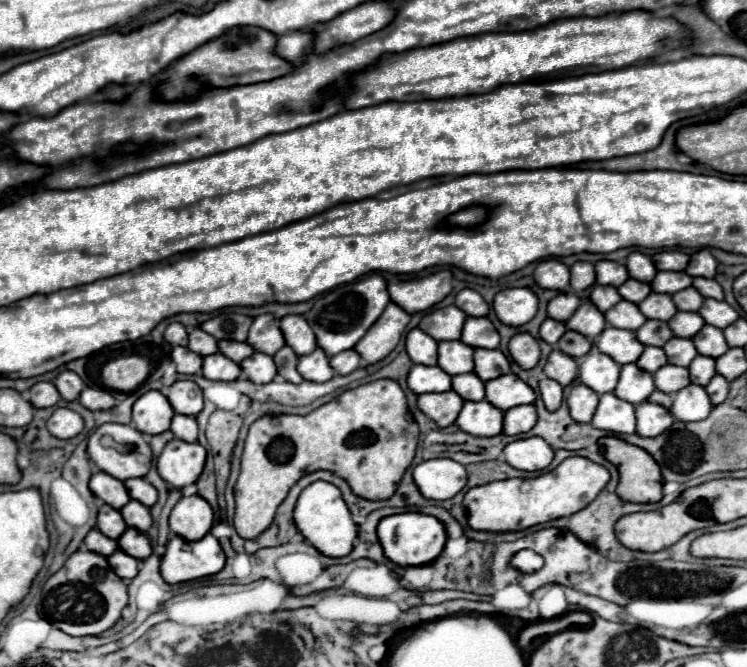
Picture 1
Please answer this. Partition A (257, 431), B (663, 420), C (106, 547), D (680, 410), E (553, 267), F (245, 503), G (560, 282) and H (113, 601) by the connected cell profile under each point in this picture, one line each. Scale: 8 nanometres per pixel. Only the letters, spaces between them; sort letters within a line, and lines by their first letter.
A F
B
C
D
E G
H

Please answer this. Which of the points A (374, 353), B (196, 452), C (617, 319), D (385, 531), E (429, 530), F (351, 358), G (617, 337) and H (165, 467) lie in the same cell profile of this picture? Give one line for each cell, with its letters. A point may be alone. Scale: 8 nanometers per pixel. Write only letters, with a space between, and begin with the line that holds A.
A
B H
C
D E
F
G

